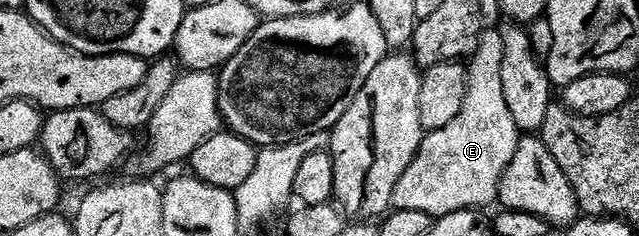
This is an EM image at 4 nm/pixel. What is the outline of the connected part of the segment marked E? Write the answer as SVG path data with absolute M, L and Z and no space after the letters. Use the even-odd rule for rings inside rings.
M484 30L480 33L466 67L468 89L466 102L462 102L462 112L454 118L454 122L450 122L450 126L442 126L442 130L425 135L414 162L410 162L406 174L402 174L402 178L398 178L398 186L394 186L393 209L422 210L430 217L439 218L458 210L481 210L487 204L497 203L502 174L506 166L510 166L510 158L514 158L514 150L518 150L522 135L514 126L514 118L506 107L506 97L502 95L502 38L499 31Z

